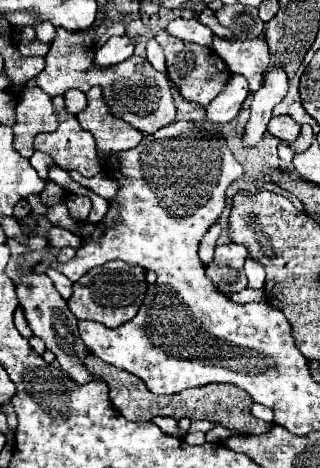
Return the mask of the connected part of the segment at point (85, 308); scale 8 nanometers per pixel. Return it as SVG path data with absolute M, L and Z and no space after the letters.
M113 261L87 271L77 283L73 283L73 295L69 297L67 307L77 319L99 321L107 327L119 327L135 317L139 305L143 303L145 291L147 291L147 281L145 281L145 271L141 267L127 265L123 261Z

